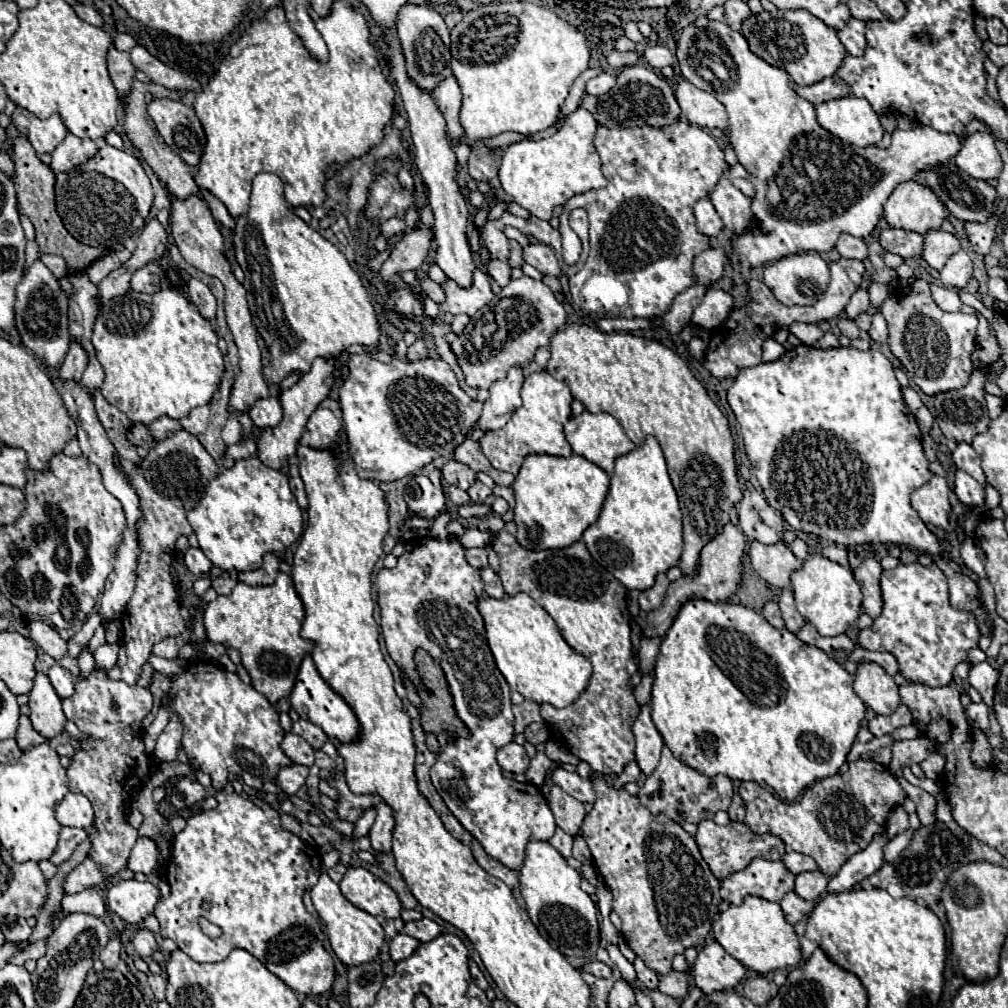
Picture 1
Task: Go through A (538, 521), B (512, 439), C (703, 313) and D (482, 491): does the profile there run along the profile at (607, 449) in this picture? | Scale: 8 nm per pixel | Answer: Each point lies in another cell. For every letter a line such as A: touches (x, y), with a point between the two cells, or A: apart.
A: touches (593, 463)
B: touches (565, 435)
C: apart
D: apart

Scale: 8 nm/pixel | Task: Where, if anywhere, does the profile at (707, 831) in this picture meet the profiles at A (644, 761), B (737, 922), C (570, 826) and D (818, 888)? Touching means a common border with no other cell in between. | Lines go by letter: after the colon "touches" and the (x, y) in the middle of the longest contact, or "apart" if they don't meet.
A: apart
B: apart
C: apart
D: apart

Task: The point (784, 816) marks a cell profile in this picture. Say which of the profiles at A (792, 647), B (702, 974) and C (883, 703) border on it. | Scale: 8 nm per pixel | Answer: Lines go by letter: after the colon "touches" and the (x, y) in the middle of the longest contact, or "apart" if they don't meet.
A: touches (805, 788)
B: apart
C: apart

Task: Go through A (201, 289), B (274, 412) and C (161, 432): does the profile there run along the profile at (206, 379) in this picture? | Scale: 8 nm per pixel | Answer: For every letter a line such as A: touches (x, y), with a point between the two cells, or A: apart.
A: touches (197, 308)
B: apart
C: touches (161, 416)

